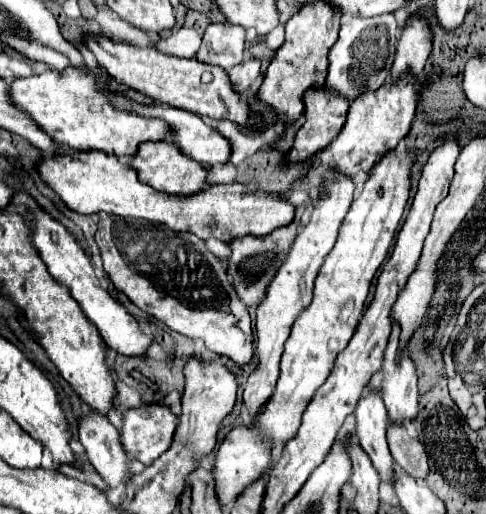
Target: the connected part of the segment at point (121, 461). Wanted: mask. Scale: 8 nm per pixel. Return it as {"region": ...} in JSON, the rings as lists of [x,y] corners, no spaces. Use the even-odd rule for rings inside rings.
{"region":[[[83,404],[83,418],[79,424],[79,440],[87,450],[87,456],[99,476],[109,488],[125,482],[127,464],[125,450],[119,442],[119,432],[99,412]]]}

